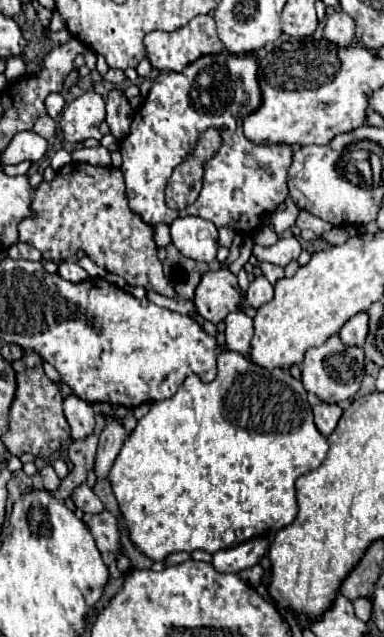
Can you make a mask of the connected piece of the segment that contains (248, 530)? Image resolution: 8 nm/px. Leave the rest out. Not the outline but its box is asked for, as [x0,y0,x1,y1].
[107,351,327,561]

